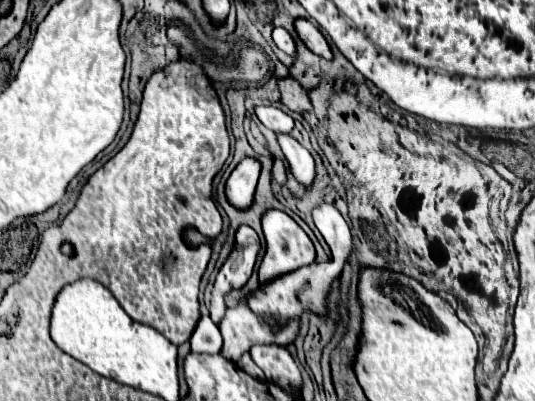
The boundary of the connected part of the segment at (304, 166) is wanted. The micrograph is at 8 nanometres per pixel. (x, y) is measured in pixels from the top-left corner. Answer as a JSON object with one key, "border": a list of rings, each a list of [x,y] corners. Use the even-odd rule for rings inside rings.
{"border":[[[276,134],[276,138],[278,138],[278,144],[280,144],[280,148],[290,164],[292,176],[304,188],[310,188],[310,184],[314,180],[314,158],[310,156],[310,152],[288,134]]]}

